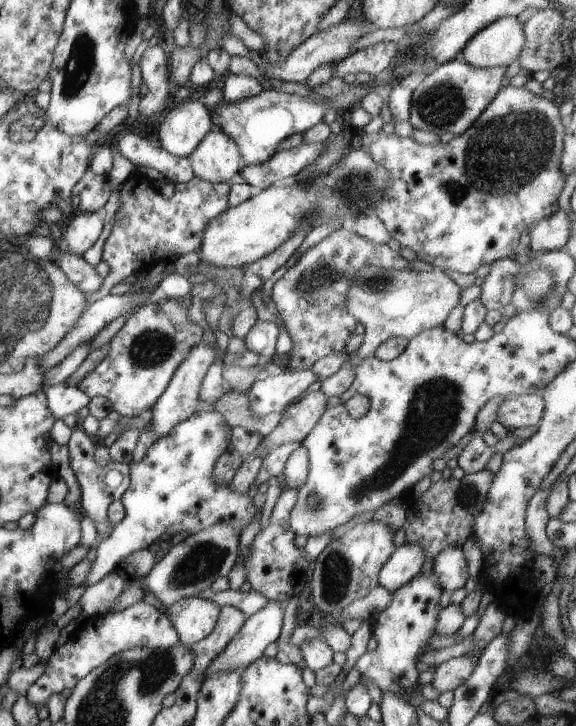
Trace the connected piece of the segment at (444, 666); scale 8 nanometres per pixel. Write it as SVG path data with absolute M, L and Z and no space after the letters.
M467 655L451 657L437 666L430 684L438 694L454 691L472 673L475 665L476 660Z

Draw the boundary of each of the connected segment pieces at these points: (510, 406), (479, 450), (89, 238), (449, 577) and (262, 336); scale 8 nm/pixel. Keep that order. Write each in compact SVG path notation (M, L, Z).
M541 393L507 396L498 406L496 421L507 430L533 426L541 418L543 407Z
M476 433L470 441L459 451L457 456L457 466L466 473L475 473L484 468L487 459L493 453L503 454L507 449L510 449L513 442L511 434L507 434L505 438L493 444L486 446L480 434Z
M103 208L74 214L69 225L62 232L71 255L82 256L83 252L97 240L103 224Z
M449 545L439 551L434 556L431 571L437 575L441 588L451 592L463 587L468 575L461 546Z
M259 317L242 340L246 350L255 352L260 362L267 362L274 354L277 334L277 325L272 319Z

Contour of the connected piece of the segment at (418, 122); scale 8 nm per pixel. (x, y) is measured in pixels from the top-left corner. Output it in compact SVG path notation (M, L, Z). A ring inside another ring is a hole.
M449 59L437 65L410 96L409 124L441 136L444 132L458 135L463 132L477 118L477 115L494 99L497 91L502 87L501 78L506 66L477 68L469 63L461 63Z

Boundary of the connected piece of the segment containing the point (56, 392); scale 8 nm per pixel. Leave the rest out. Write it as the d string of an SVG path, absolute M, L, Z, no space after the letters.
M64 382L47 387L44 390L44 395L47 408L56 419L77 412L79 408L86 406L90 399L76 386L69 386Z

